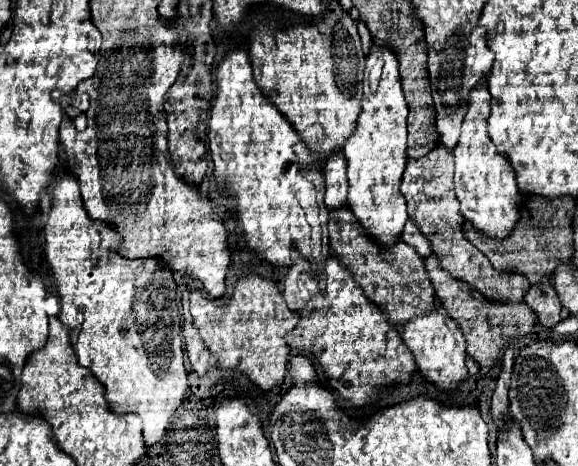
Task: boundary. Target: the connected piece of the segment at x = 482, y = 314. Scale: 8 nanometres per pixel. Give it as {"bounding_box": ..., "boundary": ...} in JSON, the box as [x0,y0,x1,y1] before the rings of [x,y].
{"bounding_box":[424,253,536,373],"boundary":[[[434,253],[424,259],[424,265],[426,265],[428,277],[434,285],[436,297],[444,303],[444,307],[448,309],[452,319],[456,319],[456,323],[460,325],[460,329],[466,337],[466,345],[468,345],[466,351],[482,367],[482,373],[488,373],[488,369],[492,365],[496,365],[496,361],[500,359],[502,349],[508,345],[508,341],[512,341],[514,337],[524,337],[532,331],[536,317],[534,317],[534,311],[524,301],[498,303],[498,301],[484,297],[482,293],[474,291],[468,283],[454,279],[446,269],[442,269],[440,259]]]}

